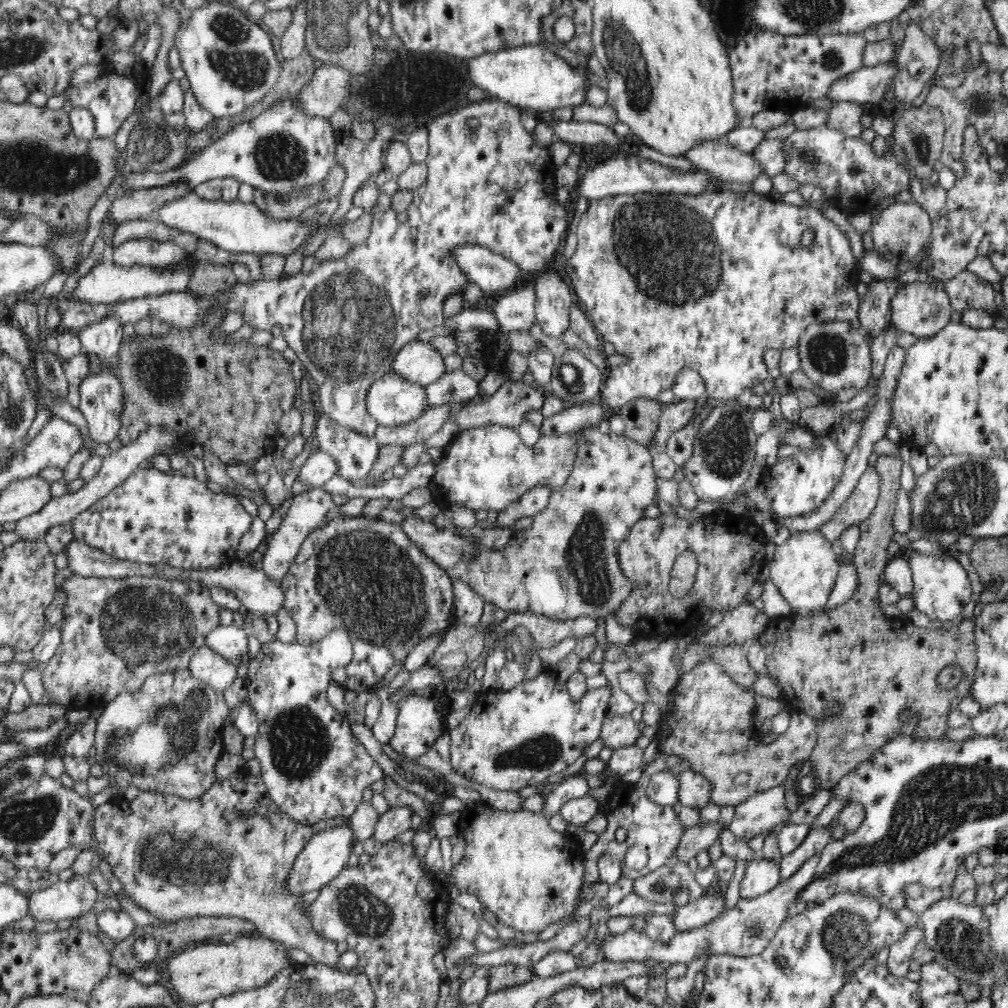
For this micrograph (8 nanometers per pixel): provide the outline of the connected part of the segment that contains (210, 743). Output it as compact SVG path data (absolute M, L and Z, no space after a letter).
M187 669L171 670L169 673L156 673L153 674L145 682L145 685L141 687L139 692L133 692L131 694L121 693L114 698L114 702L110 702L108 706L103 707L103 713L101 717L96 721L96 734L94 734L94 746L98 754L98 760L100 760L109 778L114 778L119 787L126 787L129 784L136 786L140 791L154 791L161 792L162 794L173 794L179 796L184 800L194 800L194 798L200 798L210 786L216 781L216 762L218 758L224 753L223 743L223 725L224 720L230 715L230 710L226 701L224 700L222 691L214 691L210 685L206 685L206 682L198 681L198 678L192 678L190 672Z

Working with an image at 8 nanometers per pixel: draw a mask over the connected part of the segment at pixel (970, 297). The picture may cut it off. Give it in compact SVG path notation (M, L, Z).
M967 268L944 281L944 290L950 297L950 306L956 315L970 309L995 312L994 292L997 291L997 285L981 279Z

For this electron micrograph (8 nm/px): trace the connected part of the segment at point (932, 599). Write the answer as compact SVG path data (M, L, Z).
M905 550L913 578L913 602L915 608L930 619L940 620L945 625L970 608L972 586L968 573L956 558L948 556L924 556L919 552Z

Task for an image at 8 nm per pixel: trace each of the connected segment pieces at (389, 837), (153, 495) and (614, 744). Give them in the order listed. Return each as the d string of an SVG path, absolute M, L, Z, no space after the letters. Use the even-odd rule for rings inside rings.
M408 806L391 808L379 816L371 837L374 838L378 845L393 841L398 834L412 828L410 823L412 813Z
M139 467L127 480L122 482L113 492L110 492L100 498L96 504L92 504L88 510L82 510L80 514L76 514L72 521L72 532L75 535L76 541L84 542L93 548L102 550L105 554L117 560L132 561L135 564L170 564L171 566L185 569L192 569L200 571L204 569L216 569L220 566L237 560L236 551L239 547L238 539L240 539L244 532L250 528L252 524L252 516L244 509L242 504L236 499L236 496L227 495L226 493L214 494L207 484L200 482L196 478L186 478L181 472L175 472L172 469L169 472L159 472L156 469L143 469Z
M630 715L628 718L608 716L606 722L602 722L599 738L604 742L604 746L618 749L636 744L640 735L642 732Z

